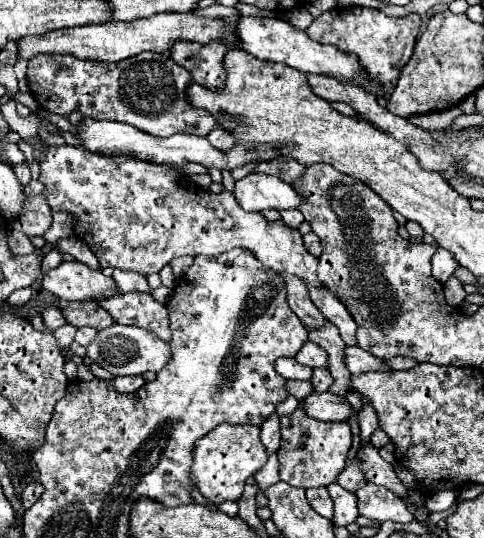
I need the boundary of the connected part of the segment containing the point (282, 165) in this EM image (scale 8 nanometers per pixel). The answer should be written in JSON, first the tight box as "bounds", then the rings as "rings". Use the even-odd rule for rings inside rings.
{"bounds":[254,158,306,184],"rings":[[[276,158],[270,162],[262,162],[260,166],[254,168],[254,172],[258,172],[258,174],[278,176],[280,180],[284,180],[288,184],[294,184],[296,180],[300,180],[304,176],[304,170],[306,170],[306,166],[302,166],[290,158]]]}

